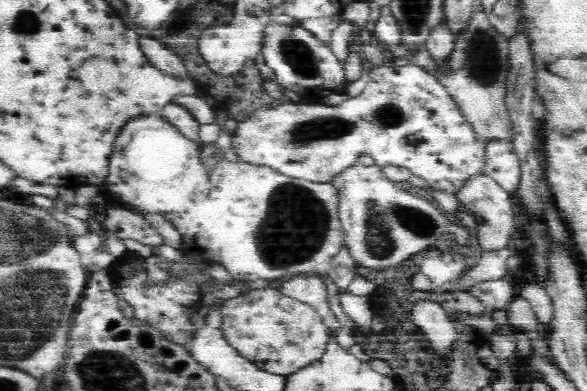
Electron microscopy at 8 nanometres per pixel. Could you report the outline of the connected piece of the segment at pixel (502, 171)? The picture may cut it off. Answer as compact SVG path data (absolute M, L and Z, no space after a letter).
M493 138L485 143L484 169L510 195L516 197L521 184L521 163L510 138Z

